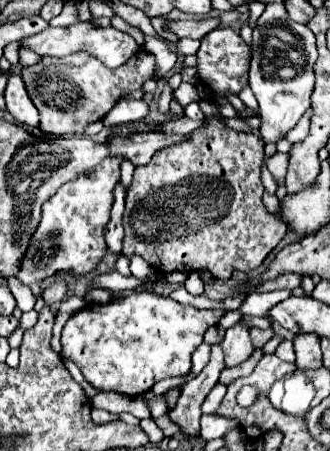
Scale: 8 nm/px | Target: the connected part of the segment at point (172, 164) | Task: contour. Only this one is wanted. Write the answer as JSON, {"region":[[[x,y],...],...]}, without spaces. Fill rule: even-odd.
{"region":[[[209,119],[207,125],[203,129],[197,129],[195,133],[191,133],[191,141],[185,141],[181,145],[173,145],[173,147],[167,147],[167,149],[161,149],[153,155],[151,163],[145,165],[145,167],[135,167],[135,173],[133,173],[133,185],[127,193],[127,199],[125,199],[125,215],[123,215],[123,227],[125,227],[125,239],[123,239],[123,255],[131,257],[131,255],[141,255],[151,267],[155,267],[159,273],[173,273],[173,271],[211,271],[217,279],[229,279],[233,271],[253,271],[257,269],[265,259],[267,255],[279,245],[279,241],[285,237],[287,233],[287,225],[283,225],[281,219],[273,217],[263,201],[261,201],[261,195],[263,195],[263,185],[261,185],[261,161],[263,161],[263,143],[257,135],[251,135],[251,133],[239,133],[239,131],[233,131],[229,127],[225,127],[219,119]]]}

